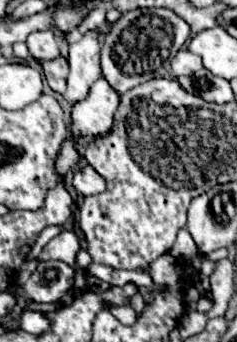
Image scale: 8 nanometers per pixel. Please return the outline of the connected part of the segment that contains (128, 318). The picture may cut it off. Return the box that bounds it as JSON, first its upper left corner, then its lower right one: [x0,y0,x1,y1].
[108,306,137,325]

